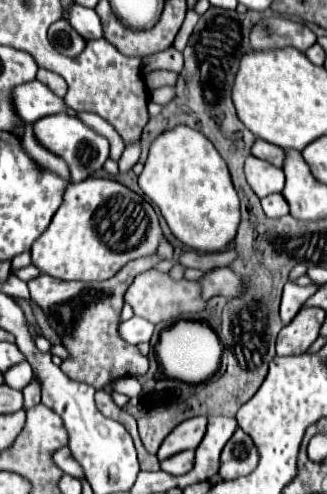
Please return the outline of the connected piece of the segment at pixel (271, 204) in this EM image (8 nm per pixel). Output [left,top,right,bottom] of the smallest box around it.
[262,193,288,217]

